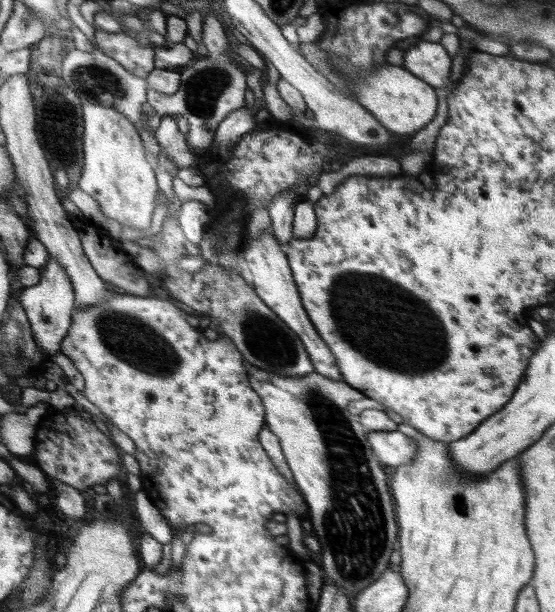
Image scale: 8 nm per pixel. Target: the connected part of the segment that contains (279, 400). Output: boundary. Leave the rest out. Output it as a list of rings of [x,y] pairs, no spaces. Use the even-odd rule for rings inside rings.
[[[248,365],[248,381],[251,385],[252,390],[260,397],[264,407],[264,422],[269,427],[269,430],[278,437],[281,450],[283,451],[284,457],[286,458],[287,464],[293,473],[293,478],[296,481],[297,488],[305,498],[305,502],[308,506],[308,519],[311,521],[313,527],[313,535],[320,542],[321,552],[322,552],[322,563],[320,564],[321,570],[323,571],[323,587],[326,584],[335,585],[336,588],[348,589],[346,594],[352,593],[348,596],[356,596],[360,593],[362,587],[368,588],[368,585],[374,583],[382,571],[388,567],[388,559],[390,559],[390,553],[394,549],[394,542],[398,537],[399,525],[396,523],[397,515],[395,514],[395,504],[393,497],[391,495],[390,487],[386,483],[386,473],[382,471],[381,461],[378,459],[378,456],[374,453],[374,450],[369,444],[366,430],[359,423],[359,418],[355,415],[350,414],[346,409],[346,406],[350,401],[358,401],[365,396],[358,392],[353,387],[350,387],[344,381],[336,381],[330,379],[326,376],[321,376],[320,373],[312,372],[307,376],[300,377],[286,377],[279,376],[276,374],[271,374],[261,369],[258,369],[256,366]]]

